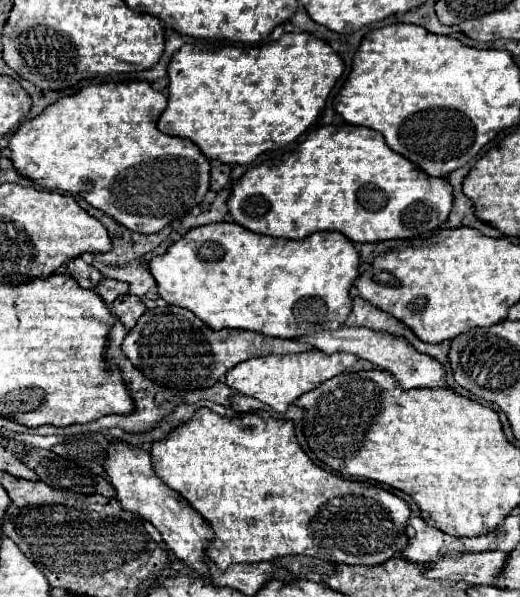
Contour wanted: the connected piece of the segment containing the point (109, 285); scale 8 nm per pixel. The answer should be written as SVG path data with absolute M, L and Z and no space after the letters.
M102 279L96 287L96 293L106 301L106 303L112 303L116 297L120 295L126 295L128 293L128 285L118 281L118 279Z

